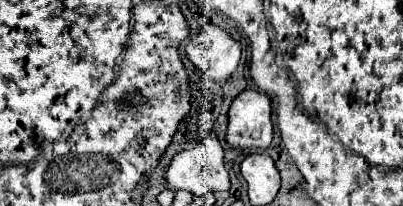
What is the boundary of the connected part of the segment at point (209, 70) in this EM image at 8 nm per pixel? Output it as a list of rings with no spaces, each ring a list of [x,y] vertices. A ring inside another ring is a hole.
[[[209,25],[187,45],[187,57],[207,79],[225,83],[239,65],[241,45],[223,29]]]

